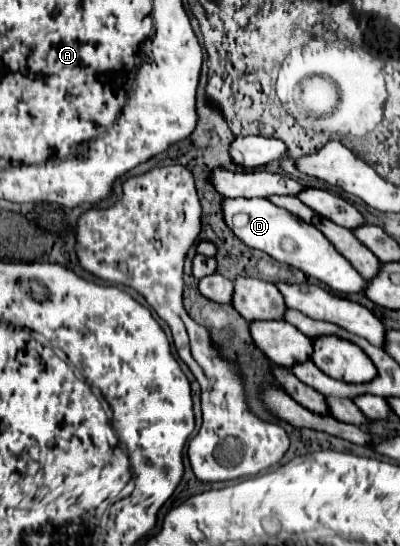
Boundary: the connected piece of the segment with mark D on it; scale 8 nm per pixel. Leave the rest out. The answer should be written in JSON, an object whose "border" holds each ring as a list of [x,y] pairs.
{"border":[[[227,198],[223,200],[223,218],[227,226],[241,238],[249,248],[269,254],[273,260],[293,266],[307,276],[317,278],[337,294],[365,294],[367,280],[351,266],[351,262],[335,250],[335,246],[311,224],[299,216],[259,198]]]}

